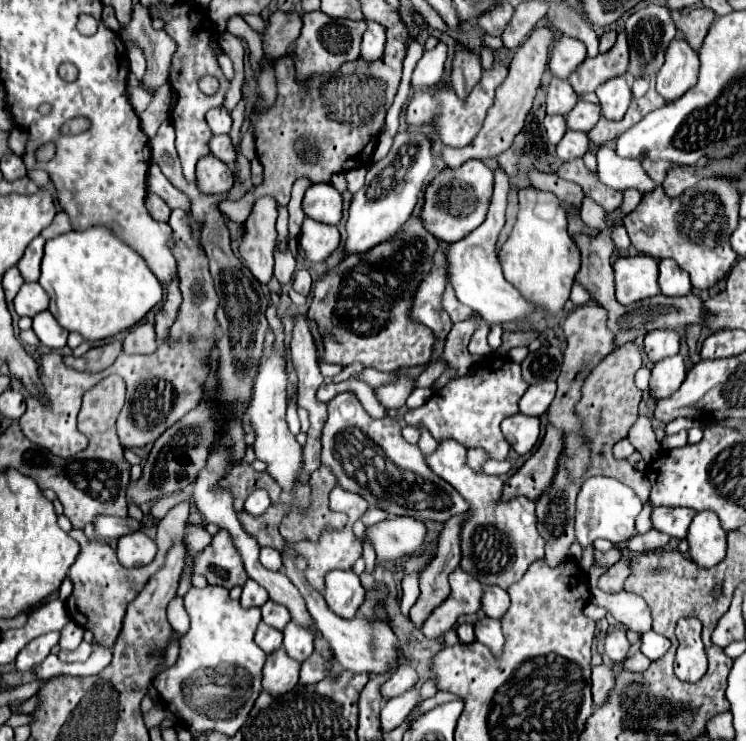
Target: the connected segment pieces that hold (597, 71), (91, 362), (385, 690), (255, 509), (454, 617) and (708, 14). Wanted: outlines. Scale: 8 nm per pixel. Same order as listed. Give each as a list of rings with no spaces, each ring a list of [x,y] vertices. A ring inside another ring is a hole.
[[[620,33],[616,45],[608,53],[602,53],[594,59],[588,57],[582,65],[578,65],[578,69],[574,69],[574,73],[570,73],[568,83],[572,85],[578,97],[584,93],[592,93],[598,89],[598,85],[606,83],[608,79],[624,75],[628,69],[628,61],[628,41],[626,35]]]
[[[114,339],[110,343],[92,347],[82,357],[68,355],[68,357],[64,357],[64,363],[70,365],[72,369],[76,369],[76,371],[102,371],[102,369],[110,367],[120,353],[122,353],[122,341]]]
[[[402,663],[392,677],[382,685],[382,697],[396,697],[400,693],[404,693],[406,689],[414,687],[418,683],[418,673],[414,669],[412,663]]]
[[[258,489],[258,491],[254,491],[254,493],[246,499],[244,509],[246,509],[248,513],[252,513],[252,515],[260,515],[260,513],[264,513],[264,511],[268,509],[268,505],[270,505],[268,493],[262,491],[262,489]]]
[[[456,567],[450,573],[450,587],[452,587],[450,597],[440,607],[436,607],[432,615],[426,619],[426,623],[422,625],[422,633],[426,637],[438,639],[440,635],[444,635],[448,629],[456,625],[460,615],[476,613],[480,609],[482,585],[478,579],[470,577],[470,573]]]
[[[698,7],[698,9],[692,9],[688,13],[672,11],[672,17],[674,17],[676,27],[684,31],[684,37],[690,43],[690,47],[694,51],[698,51],[702,47],[702,41],[704,41],[716,15],[714,15],[714,11],[710,11],[706,7]]]

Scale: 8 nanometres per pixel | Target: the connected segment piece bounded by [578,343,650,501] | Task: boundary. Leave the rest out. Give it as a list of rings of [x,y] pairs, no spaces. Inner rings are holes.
[[[626,343],[618,349],[614,349],[610,355],[606,355],[584,381],[582,399],[578,403],[578,413],[580,413],[578,417],[582,421],[586,421],[584,433],[592,441],[592,445],[590,445],[592,463],[588,469],[588,477],[592,477],[592,475],[614,477],[614,479],[622,481],[624,485],[628,485],[630,489],[634,489],[634,493],[638,497],[642,497],[642,501],[648,501],[650,481],[646,479],[646,475],[642,471],[634,469],[628,461],[618,461],[612,455],[614,443],[628,437],[630,427],[638,419],[638,405],[642,401],[642,391],[634,385],[634,373],[640,367],[642,367],[642,351],[634,343]]]

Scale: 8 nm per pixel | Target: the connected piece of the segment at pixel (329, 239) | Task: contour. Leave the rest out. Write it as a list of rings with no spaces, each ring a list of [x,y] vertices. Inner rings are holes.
[[[310,217],[302,223],[302,233],[298,237],[300,255],[312,263],[320,263],[330,257],[332,251],[340,245],[340,233],[336,227],[318,223]]]

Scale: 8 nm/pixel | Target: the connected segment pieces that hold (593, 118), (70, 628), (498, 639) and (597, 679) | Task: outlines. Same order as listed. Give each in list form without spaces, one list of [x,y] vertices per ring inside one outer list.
[[[580,99],[576,107],[566,115],[566,125],[572,131],[588,133],[598,123],[598,119],[600,119],[600,105]]]
[[[74,621],[66,623],[66,627],[60,631],[60,647],[62,649],[76,649],[82,643],[84,637],[84,629],[80,625],[76,625]]]
[[[484,617],[476,623],[474,627],[476,631],[476,639],[480,643],[484,643],[494,657],[502,655],[504,649],[504,635],[502,635],[502,623],[500,619],[492,619],[492,617]]]
[[[592,667],[592,697],[596,707],[604,703],[612,687],[614,687],[614,671],[610,667]]]

